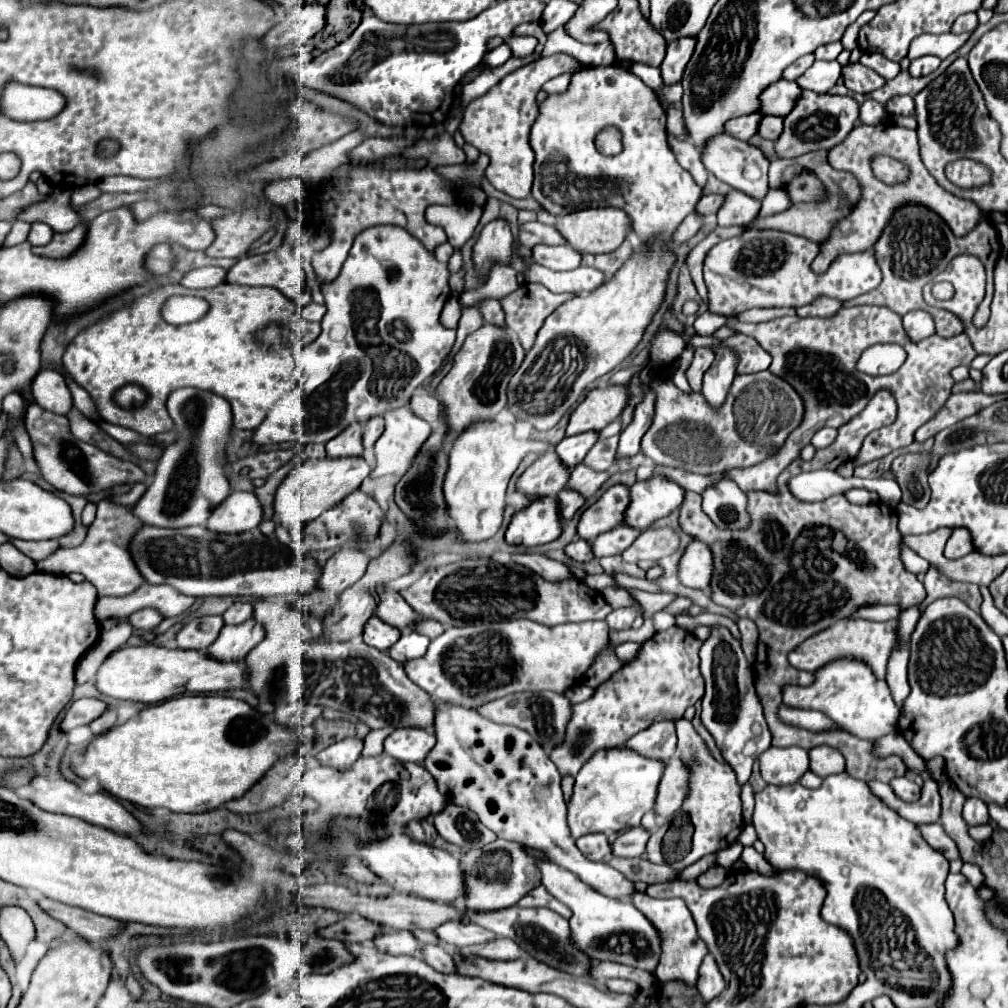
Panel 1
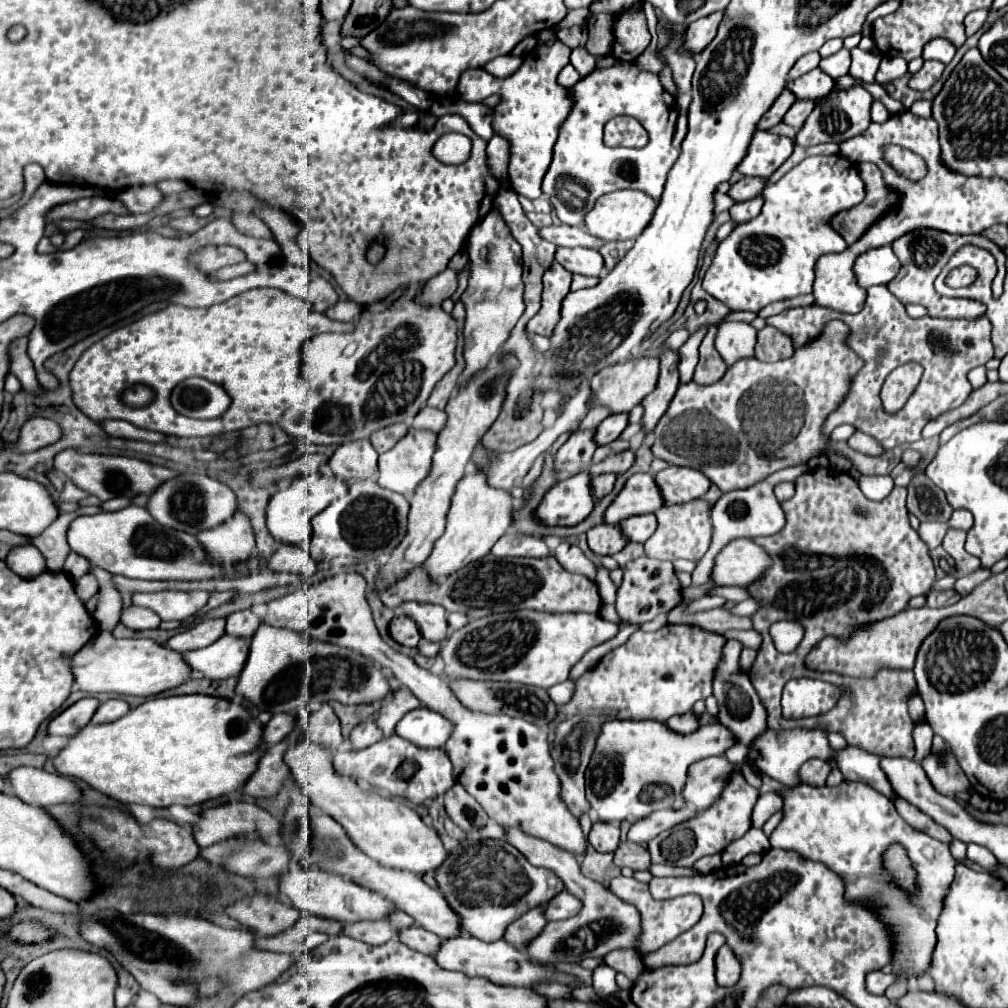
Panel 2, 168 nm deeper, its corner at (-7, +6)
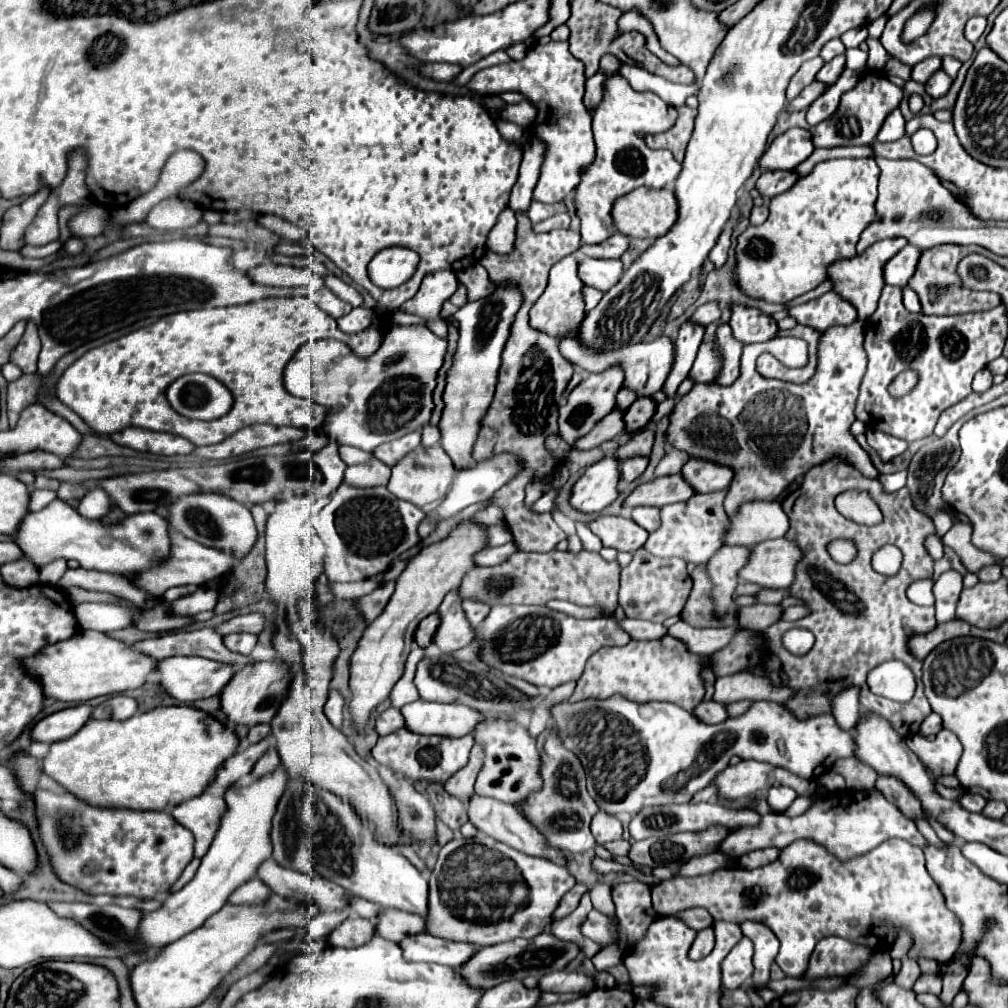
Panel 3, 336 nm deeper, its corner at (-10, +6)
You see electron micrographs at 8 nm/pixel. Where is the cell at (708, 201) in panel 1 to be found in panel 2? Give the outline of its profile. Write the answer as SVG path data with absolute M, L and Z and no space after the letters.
M745 176L745 178L741 178L737 184L731 186L729 196L731 196L733 200L737 200L737 202L741 202L741 200L753 200L753 198L761 196L765 184L767 184L765 178L751 178L751 176Z

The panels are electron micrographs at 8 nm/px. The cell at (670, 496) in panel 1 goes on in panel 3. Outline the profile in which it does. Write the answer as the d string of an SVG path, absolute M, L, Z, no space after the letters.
M690 458L682 466L682 478L698 492L716 492L716 490L726 490L728 482L732 480L732 470L724 466L716 466L712 462L700 462Z

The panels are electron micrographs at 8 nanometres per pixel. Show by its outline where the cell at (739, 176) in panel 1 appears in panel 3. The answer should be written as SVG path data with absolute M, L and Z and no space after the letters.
M790 128L772 140L758 166L762 170L794 170L812 154L812 150L810 130Z

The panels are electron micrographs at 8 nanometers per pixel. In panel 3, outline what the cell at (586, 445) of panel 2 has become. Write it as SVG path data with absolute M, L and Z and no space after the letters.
M614 408L610 414L606 414L588 434L584 434L582 438L578 438L574 442L576 450L592 450L596 446L600 446L606 440L616 438L618 434L624 432L624 422L622 422L622 410Z

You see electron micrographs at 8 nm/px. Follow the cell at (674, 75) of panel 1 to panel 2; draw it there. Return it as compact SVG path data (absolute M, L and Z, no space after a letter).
M717 12L717 14L709 14L707 18L699 18L697 22L689 24L685 46L691 52L701 52L705 46L709 46L709 42L717 34L717 26L721 24L721 18L723 18L723 12Z

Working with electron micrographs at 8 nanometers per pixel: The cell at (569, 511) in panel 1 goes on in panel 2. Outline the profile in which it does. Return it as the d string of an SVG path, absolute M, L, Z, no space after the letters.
M599 474L593 478L593 494L597 500L601 500L605 494L609 494L613 490L613 484L617 480L619 474Z

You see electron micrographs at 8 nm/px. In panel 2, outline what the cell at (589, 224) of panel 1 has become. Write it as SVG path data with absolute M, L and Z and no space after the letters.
M617 190L597 200L595 208L585 218L585 226L593 236L603 238L607 242L609 240L635 240L641 234L641 230L645 230L645 226L651 222L655 208L657 208L657 202L641 190Z

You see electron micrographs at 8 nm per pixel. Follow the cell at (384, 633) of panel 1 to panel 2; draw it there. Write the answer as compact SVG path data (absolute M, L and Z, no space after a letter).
M401 616L391 622L391 636L403 646L417 646L421 640L421 632L409 616Z

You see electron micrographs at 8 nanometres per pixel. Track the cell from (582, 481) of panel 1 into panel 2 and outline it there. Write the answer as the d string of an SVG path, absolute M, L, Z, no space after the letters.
M625 450L625 452L619 452L619 454L613 454L613 456L607 456L603 462L591 466L591 474L597 476L597 474L605 474L605 472L615 472L615 474L623 474L627 472L635 462L635 452L633 450Z

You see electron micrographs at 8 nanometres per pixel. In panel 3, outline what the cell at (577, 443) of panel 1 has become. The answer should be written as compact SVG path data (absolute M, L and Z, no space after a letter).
M638 398L626 412L624 412L624 424L626 432L636 432L638 428L644 428L652 414L656 412L656 402L652 398Z

